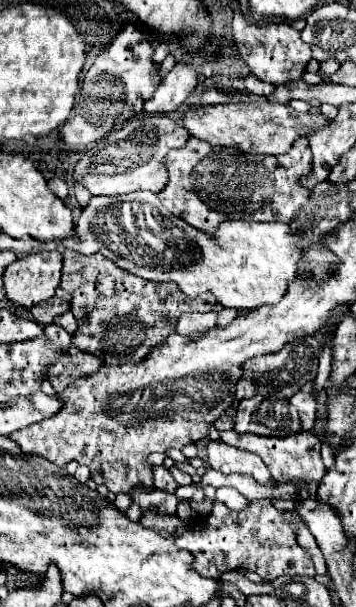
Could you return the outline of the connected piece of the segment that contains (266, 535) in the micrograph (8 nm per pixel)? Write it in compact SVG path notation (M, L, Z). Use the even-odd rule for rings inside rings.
M215 501L213 511L201 523L193 525L197 533L193 569L199 571L201 577L211 577L211 579L221 579L225 571L233 571L239 567L247 571L255 571L263 581L275 581L279 575L311 575L313 577L315 567L311 563L311 557L297 543L297 523L283 519L283 513L285 511L277 509L271 501L253 501L243 511L231 511L223 503Z

